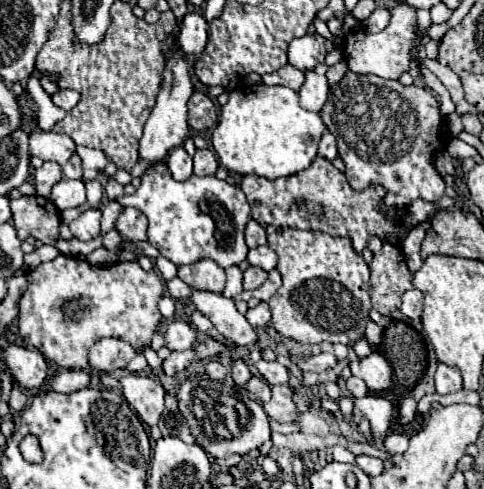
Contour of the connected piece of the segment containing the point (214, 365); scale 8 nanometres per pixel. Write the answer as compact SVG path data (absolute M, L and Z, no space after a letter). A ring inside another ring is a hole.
M209 361L209 363L205 365L205 373L207 373L207 377L209 377L211 381L223 381L225 375L227 375L225 367L223 367L219 361Z

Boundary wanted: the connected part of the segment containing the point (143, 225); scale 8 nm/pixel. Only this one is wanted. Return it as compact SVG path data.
M123 207L121 215L115 221L115 229L127 241L145 241L147 239L147 217L135 207Z

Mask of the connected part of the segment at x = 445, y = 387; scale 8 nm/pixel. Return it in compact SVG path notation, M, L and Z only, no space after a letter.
M439 363L437 373L435 373L435 389L437 389L439 395L449 395L449 393L461 391L463 385L461 385L459 371L455 371L453 367L447 367L447 365Z

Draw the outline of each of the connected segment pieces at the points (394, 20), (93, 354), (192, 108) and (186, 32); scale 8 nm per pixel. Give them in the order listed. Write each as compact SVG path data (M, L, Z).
M401 3L391 11L391 21L381 33L371 35L365 33L363 29L347 33L343 39L343 53L345 53L347 67L353 73L363 73L363 75L371 73L383 79L399 79L401 73L405 73L409 69L409 63L413 61L411 49L417 45L417 41L419 37L417 37L415 9L407 3Z
M101 339L89 349L89 365L97 371L125 369L133 359L135 349L121 339Z
M194 89L191 99L187 103L188 108L188 124L195 131L207 131L213 129L213 125L217 123L217 107L215 101Z
M187 13L183 17L181 23L181 31L179 31L179 47L187 53L187 55L199 55L203 51L203 47L207 45L207 21L201 13Z

